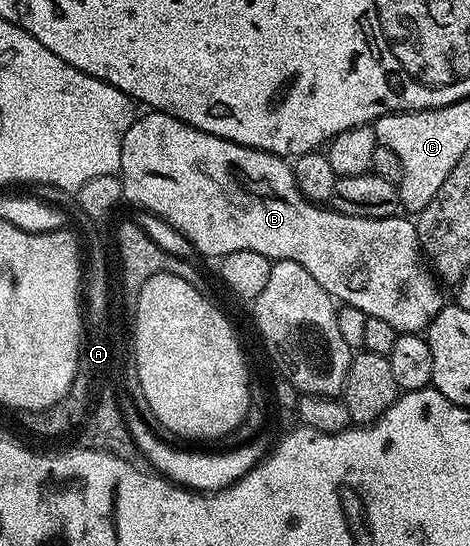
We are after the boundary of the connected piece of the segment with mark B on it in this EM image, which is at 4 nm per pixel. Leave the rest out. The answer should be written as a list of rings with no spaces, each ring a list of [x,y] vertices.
[[[145,111],[133,122],[133,125],[127,131],[127,135],[123,135],[119,176],[121,191],[126,202],[130,201],[131,204],[138,205],[139,208],[146,209],[147,212],[154,213],[157,217],[162,217],[171,228],[178,229],[205,257],[220,259],[231,255],[231,251],[259,251],[259,255],[269,258],[272,262],[294,261],[302,265],[313,276],[315,283],[319,283],[319,287],[326,289],[330,297],[336,299],[341,305],[359,307],[359,311],[363,311],[368,317],[384,319],[386,323],[391,323],[391,327],[397,329],[398,334],[421,333],[428,330],[429,325],[435,319],[435,315],[441,309],[443,298],[441,298],[440,291],[437,290],[438,282],[431,276],[430,266],[421,252],[416,224],[408,216],[398,215],[396,217],[384,217],[383,219],[363,219],[355,215],[340,213],[331,207],[322,207],[318,202],[311,201],[301,194],[301,188],[295,183],[292,164],[286,158],[276,157],[274,153],[268,153],[262,149],[252,149],[246,145],[240,145],[234,141],[211,135],[207,131],[199,131],[166,113]]]

